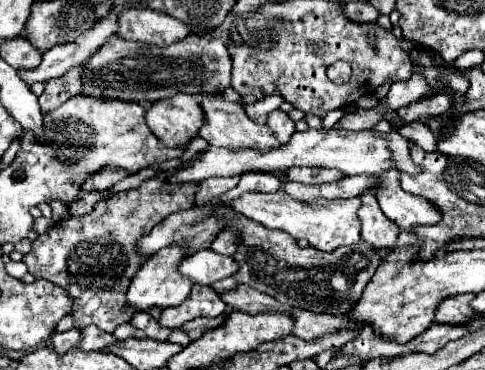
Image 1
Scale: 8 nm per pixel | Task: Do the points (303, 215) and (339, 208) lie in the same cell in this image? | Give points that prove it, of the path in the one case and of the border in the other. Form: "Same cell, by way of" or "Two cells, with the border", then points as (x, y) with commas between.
Same cell, by way of (322, 217)

